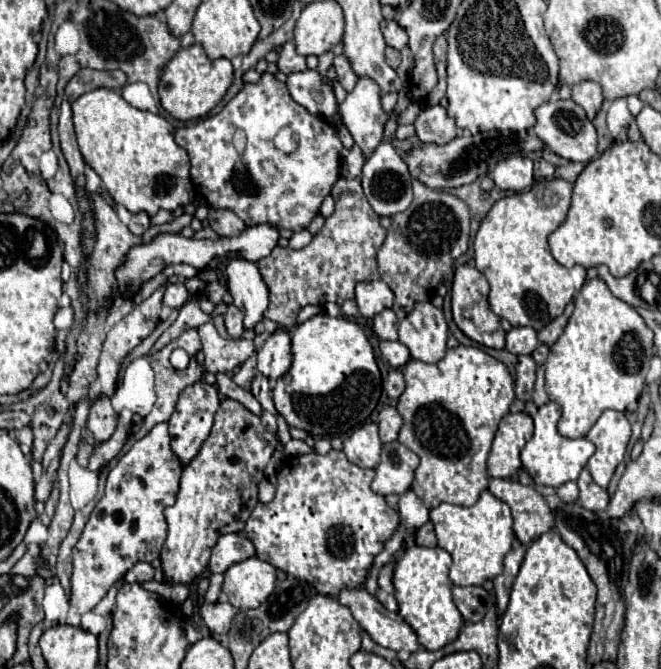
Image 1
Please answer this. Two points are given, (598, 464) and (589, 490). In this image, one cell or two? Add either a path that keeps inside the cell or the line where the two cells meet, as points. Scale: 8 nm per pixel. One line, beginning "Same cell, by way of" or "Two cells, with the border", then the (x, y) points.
Two cells, with the border (586, 467), (588, 469), (588, 472), (590, 472), (590, 474), (592, 475), (594, 482), (596, 482), (598, 486), (607, 489)

